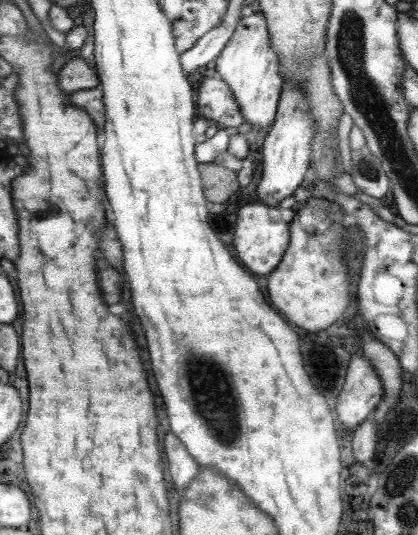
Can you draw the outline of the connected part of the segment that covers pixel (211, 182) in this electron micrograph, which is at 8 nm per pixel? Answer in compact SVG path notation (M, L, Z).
M214 162L201 163L204 193L212 203L224 203L239 189L239 176L234 170L226 169Z

